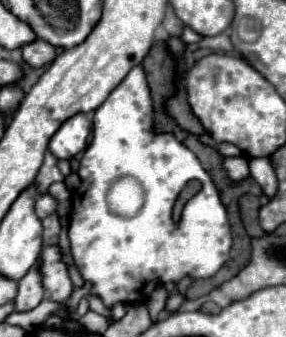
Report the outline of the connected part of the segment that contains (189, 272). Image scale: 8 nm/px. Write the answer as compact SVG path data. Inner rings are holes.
M134 66L96 110L92 142L78 174L82 184L72 194L68 232L72 258L82 278L92 284L90 292L98 294L108 308L116 302L146 302L156 284L178 282L184 276L210 278L228 260L232 238L220 194L194 152L172 134L152 132L152 96L142 66ZM190 180L202 180L202 190L186 206L180 224L174 224L174 202Z

